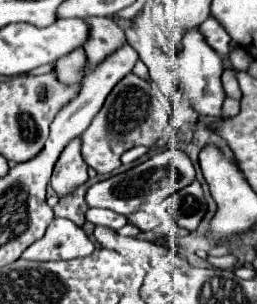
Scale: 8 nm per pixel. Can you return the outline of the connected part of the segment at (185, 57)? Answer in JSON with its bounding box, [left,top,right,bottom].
[176,27,226,119]

